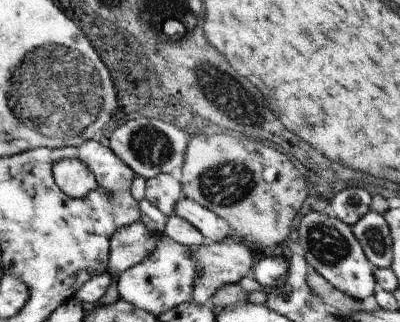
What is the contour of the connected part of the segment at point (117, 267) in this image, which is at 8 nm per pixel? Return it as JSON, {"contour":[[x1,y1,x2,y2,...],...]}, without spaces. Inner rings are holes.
{"contour":[[135,222,118,230,112,236,107,272,119,276,125,270,142,262,154,251,157,238,158,235,149,231,143,222]]}

